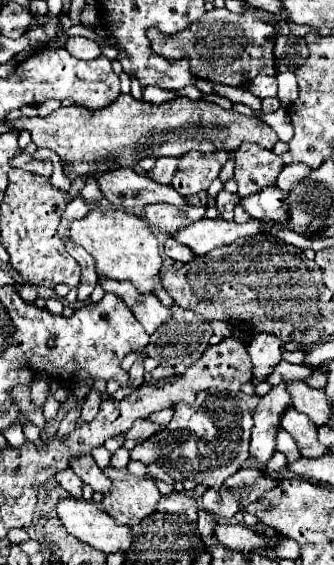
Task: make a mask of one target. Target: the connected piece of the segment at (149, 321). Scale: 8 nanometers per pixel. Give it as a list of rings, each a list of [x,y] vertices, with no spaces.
[[[98,279],[98,283],[104,287],[104,291],[116,293],[126,303],[148,335],[152,335],[164,321],[172,317],[172,311],[166,309],[154,295],[142,295],[136,291],[136,287],[132,287],[132,283],[112,283],[110,279]]]

